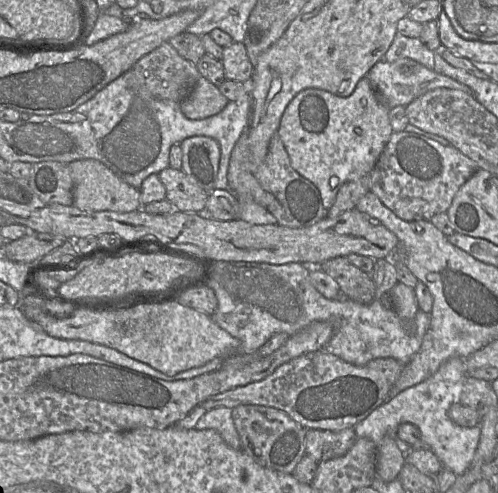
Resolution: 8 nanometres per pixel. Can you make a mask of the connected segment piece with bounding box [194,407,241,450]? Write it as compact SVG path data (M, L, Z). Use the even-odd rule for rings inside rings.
M216 407L207 410L206 413L199 418L194 429L214 429L230 447L236 450L241 449L239 435L235 429L230 408Z

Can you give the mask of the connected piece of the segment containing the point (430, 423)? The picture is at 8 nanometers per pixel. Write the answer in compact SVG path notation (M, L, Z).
M458 356L449 358L434 374L385 401L365 419L358 422L353 427L356 439L368 438L378 447L382 439L389 436L406 456L415 448L398 437L397 429L402 423L411 423L420 430L423 444L435 453L442 468L451 470L457 476L463 474L474 458L480 439L480 427L479 425L462 427L455 424L449 418L448 410L451 404L459 402L463 383L467 376L465 359Z

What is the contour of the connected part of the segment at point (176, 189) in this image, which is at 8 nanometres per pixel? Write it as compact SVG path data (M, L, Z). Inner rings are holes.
M165 168L158 173L165 187L165 199L181 212L200 212L206 206L209 193L193 183L182 169Z

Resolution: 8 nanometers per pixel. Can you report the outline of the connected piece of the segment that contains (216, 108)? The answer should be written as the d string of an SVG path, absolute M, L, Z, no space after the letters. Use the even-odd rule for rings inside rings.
M200 76L188 96L182 100L180 109L188 119L203 119L220 112L228 103L219 86Z

